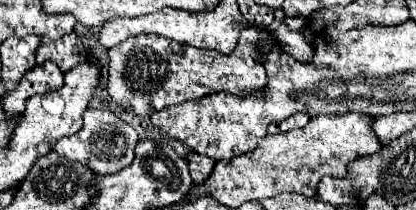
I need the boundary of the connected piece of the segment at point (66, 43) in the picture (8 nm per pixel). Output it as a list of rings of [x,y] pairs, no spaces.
[[[69,33],[57,41],[43,41],[43,45],[37,49],[37,65],[43,65],[45,61],[53,61],[59,65],[63,73],[73,69],[75,65],[85,63],[87,59],[89,53],[85,51],[77,33]]]

